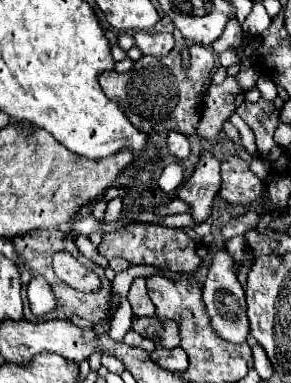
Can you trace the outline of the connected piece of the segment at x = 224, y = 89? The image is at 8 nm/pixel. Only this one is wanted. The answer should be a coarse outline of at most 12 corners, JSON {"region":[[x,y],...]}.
{"region":[[238,78],[212,84],[198,134],[216,140],[226,118],[244,102]]}

